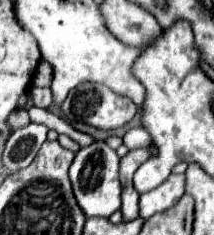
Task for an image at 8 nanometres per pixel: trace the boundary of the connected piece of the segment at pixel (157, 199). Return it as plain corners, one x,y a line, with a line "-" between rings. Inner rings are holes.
172,174
158,188
140,196
140,216
150,218
156,212
172,208
184,194
184,174

